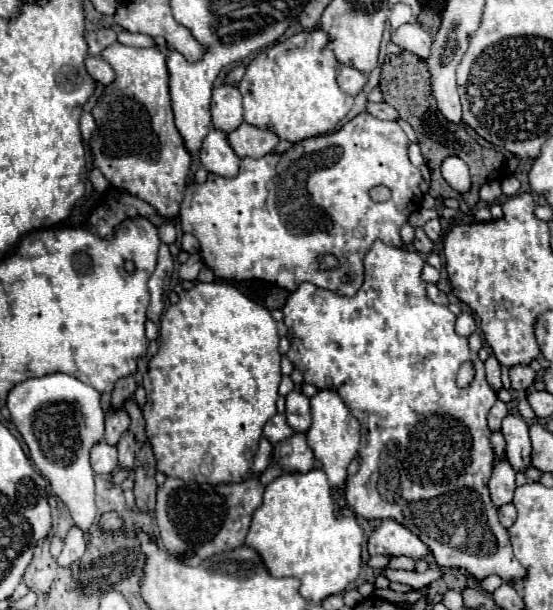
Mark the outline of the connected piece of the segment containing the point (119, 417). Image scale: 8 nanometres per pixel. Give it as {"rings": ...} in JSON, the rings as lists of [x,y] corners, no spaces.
{"rings":[[[123,408],[111,410],[105,416],[105,442],[117,444],[121,434],[129,428],[129,414]]]}

